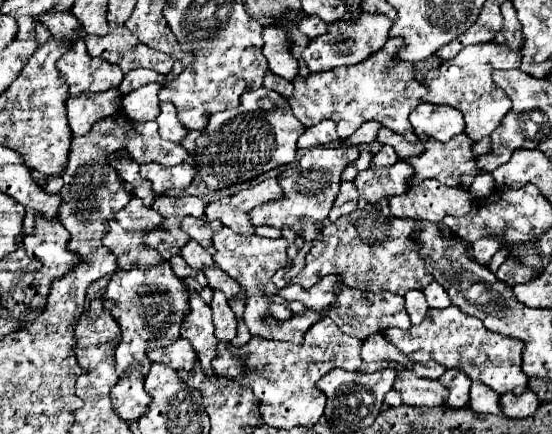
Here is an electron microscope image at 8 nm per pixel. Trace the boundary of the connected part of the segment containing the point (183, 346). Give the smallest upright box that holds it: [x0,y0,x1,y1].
[147,339,199,371]

